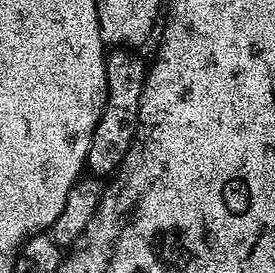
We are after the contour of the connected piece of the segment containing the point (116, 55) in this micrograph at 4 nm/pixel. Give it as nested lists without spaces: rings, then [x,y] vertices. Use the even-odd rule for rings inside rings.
[[[117,47],[105,59],[105,78],[107,79],[105,106],[99,123],[89,138],[87,158],[88,172],[101,179],[108,178],[117,172],[137,134],[139,107],[147,72],[147,61],[137,53],[140,52],[129,47]]]

